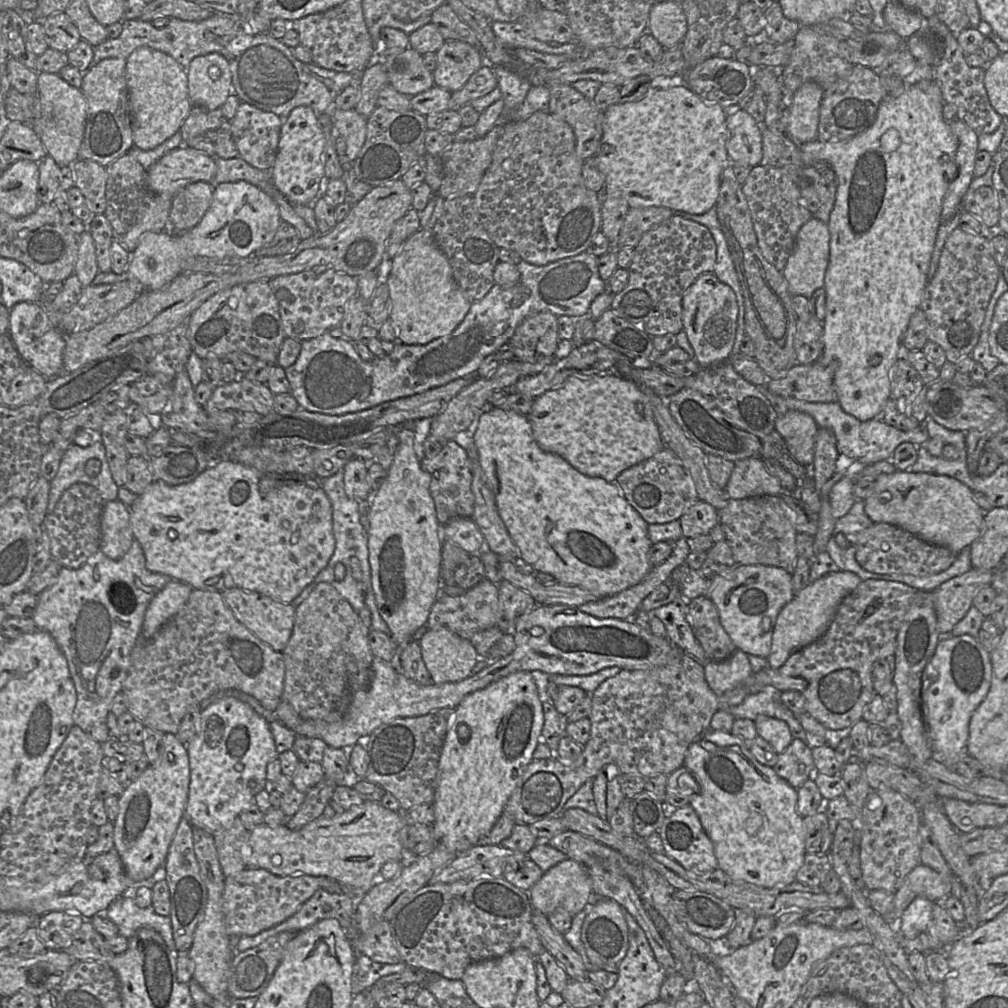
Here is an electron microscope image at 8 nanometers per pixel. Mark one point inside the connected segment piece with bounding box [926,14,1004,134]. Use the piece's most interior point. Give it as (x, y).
(962, 85)

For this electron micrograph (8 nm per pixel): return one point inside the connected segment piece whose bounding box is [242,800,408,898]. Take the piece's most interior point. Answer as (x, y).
(351, 847)

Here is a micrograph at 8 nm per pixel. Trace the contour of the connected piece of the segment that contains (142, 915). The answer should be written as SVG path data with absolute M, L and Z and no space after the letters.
M131 893L114 900L103 915L118 927L120 936L129 938L138 928L151 927L162 936L171 950L176 950L170 917L157 914L152 906L138 907Z

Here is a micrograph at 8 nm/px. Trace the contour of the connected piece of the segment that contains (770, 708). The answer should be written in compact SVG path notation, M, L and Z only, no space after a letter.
M767 686L762 691L747 696L744 701L725 710L733 715L735 719L748 718L754 721L759 715L775 718L786 722L791 735L808 743L808 735L791 710L789 710L781 698L782 691Z

